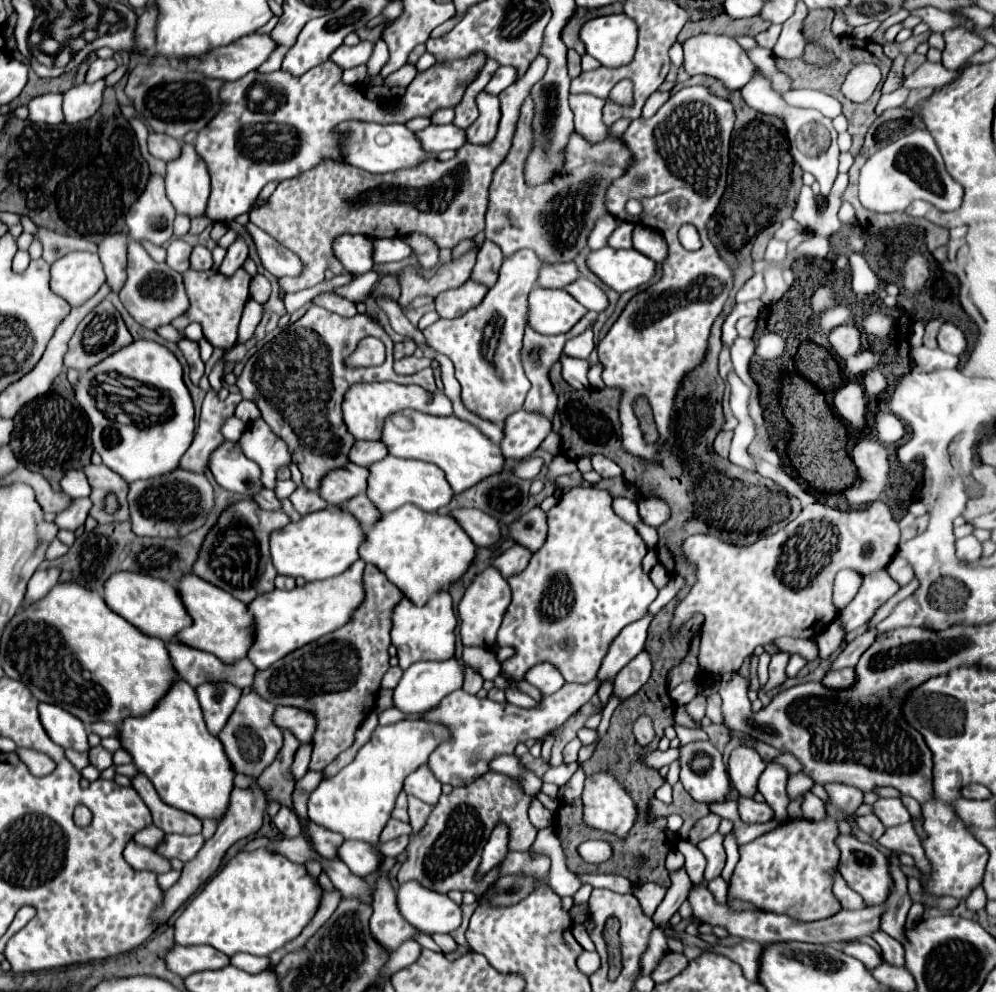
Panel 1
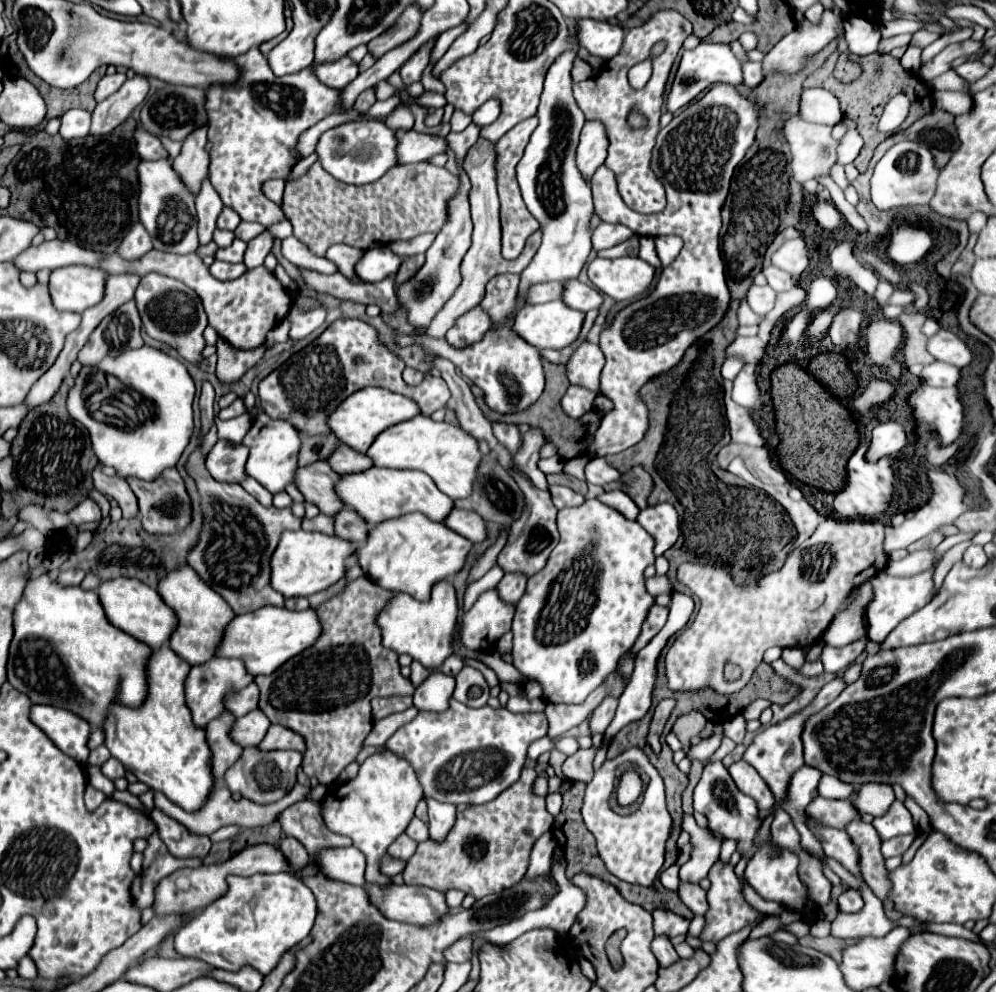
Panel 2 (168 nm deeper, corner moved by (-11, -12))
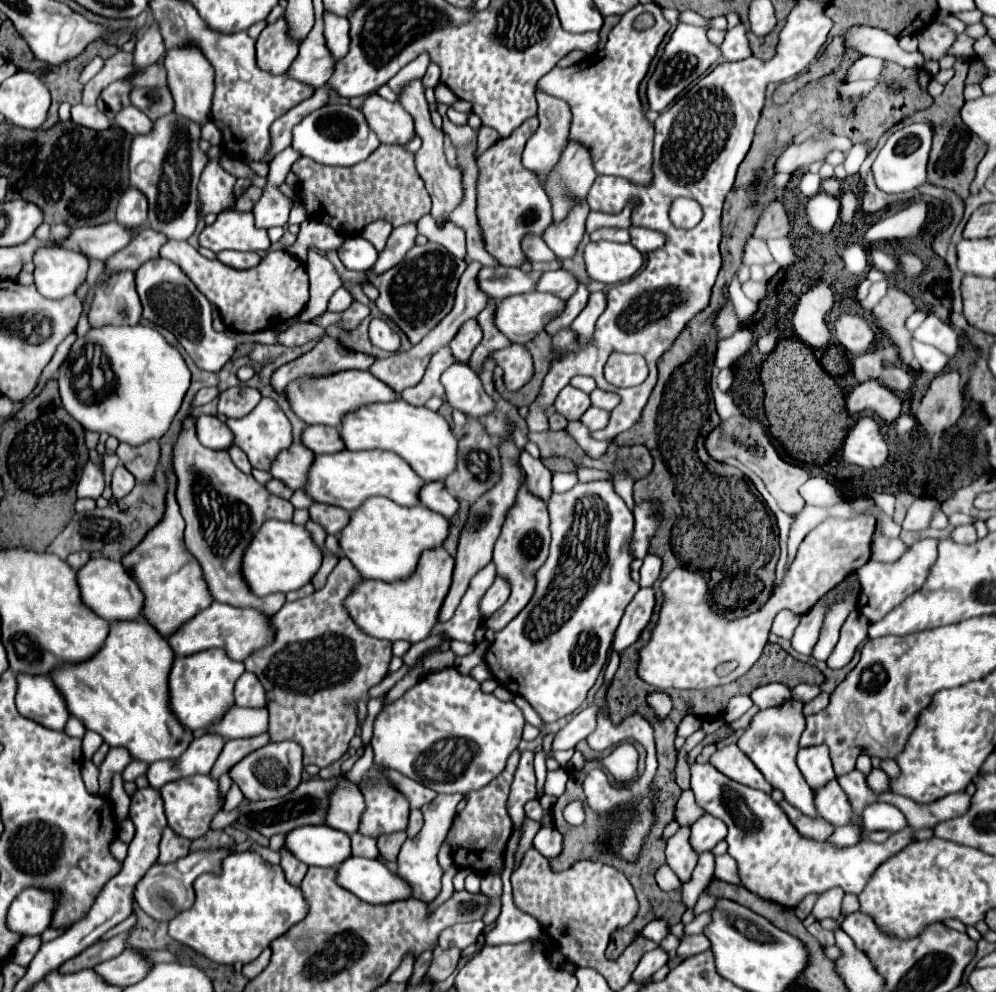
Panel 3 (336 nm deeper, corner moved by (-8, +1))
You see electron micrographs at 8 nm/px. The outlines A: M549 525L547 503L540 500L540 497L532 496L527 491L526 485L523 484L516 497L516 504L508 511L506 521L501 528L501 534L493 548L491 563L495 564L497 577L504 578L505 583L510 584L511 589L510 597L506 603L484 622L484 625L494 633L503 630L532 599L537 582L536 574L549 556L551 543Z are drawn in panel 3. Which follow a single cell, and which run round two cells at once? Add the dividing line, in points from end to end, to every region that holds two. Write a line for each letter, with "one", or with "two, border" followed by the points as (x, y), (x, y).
A: one

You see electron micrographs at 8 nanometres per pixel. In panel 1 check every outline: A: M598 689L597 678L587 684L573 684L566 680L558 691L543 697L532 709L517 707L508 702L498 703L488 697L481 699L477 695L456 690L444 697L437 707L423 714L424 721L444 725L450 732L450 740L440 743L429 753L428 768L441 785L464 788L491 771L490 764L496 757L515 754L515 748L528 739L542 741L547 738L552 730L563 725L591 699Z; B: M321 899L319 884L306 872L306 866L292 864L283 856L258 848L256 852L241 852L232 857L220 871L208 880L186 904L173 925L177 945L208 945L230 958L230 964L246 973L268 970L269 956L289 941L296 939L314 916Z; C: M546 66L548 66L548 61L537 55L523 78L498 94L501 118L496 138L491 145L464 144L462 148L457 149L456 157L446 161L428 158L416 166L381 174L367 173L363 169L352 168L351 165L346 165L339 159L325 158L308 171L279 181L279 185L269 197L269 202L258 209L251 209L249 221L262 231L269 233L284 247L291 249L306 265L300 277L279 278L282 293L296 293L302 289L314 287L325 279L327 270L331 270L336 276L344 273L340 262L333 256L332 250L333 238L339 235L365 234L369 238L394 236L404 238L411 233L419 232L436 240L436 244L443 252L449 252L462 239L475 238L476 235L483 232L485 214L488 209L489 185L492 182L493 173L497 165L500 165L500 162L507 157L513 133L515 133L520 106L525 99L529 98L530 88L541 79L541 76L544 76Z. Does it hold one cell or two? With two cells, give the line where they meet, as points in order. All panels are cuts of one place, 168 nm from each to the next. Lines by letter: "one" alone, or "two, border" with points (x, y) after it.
A: one
B: two, border (268, 956), (241, 951), (229, 957)
C: one

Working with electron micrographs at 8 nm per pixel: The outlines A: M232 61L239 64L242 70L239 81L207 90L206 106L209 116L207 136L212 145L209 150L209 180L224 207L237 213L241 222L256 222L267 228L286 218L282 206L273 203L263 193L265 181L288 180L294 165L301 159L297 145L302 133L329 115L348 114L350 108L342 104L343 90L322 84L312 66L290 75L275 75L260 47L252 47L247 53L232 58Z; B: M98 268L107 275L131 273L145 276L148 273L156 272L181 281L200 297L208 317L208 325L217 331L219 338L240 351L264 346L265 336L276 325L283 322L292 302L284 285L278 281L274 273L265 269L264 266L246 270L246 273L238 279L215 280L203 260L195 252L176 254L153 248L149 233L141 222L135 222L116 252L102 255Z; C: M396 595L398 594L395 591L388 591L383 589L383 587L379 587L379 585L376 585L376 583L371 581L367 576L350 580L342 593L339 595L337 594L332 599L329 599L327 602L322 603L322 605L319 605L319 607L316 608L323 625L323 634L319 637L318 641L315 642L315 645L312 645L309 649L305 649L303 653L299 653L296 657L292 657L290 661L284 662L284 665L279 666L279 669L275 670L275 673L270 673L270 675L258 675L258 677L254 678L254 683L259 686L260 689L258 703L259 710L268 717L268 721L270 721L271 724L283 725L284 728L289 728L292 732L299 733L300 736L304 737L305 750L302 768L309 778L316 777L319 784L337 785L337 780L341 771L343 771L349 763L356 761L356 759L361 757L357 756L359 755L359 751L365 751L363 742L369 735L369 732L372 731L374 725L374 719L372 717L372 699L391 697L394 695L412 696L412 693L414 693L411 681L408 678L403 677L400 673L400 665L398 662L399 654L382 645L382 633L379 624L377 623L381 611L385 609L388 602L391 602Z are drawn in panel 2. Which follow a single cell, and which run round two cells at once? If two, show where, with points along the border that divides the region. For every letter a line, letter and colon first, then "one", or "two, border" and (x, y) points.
A: one
B: two, border (152, 248), (136, 260), (127, 260), (115, 252)
C: one

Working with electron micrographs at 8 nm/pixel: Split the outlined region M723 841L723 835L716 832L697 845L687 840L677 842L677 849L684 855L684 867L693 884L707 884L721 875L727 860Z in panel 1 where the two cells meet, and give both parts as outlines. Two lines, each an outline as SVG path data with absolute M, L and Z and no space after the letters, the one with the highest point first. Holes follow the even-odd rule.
M716 832L697 844L706 861L703 873L705 884L720 876L722 869L725 867L727 855L723 847L723 841L723 835Z
M680 840L677 842L677 849L684 855L684 867L693 884L703 884L706 861L698 846L687 840Z

